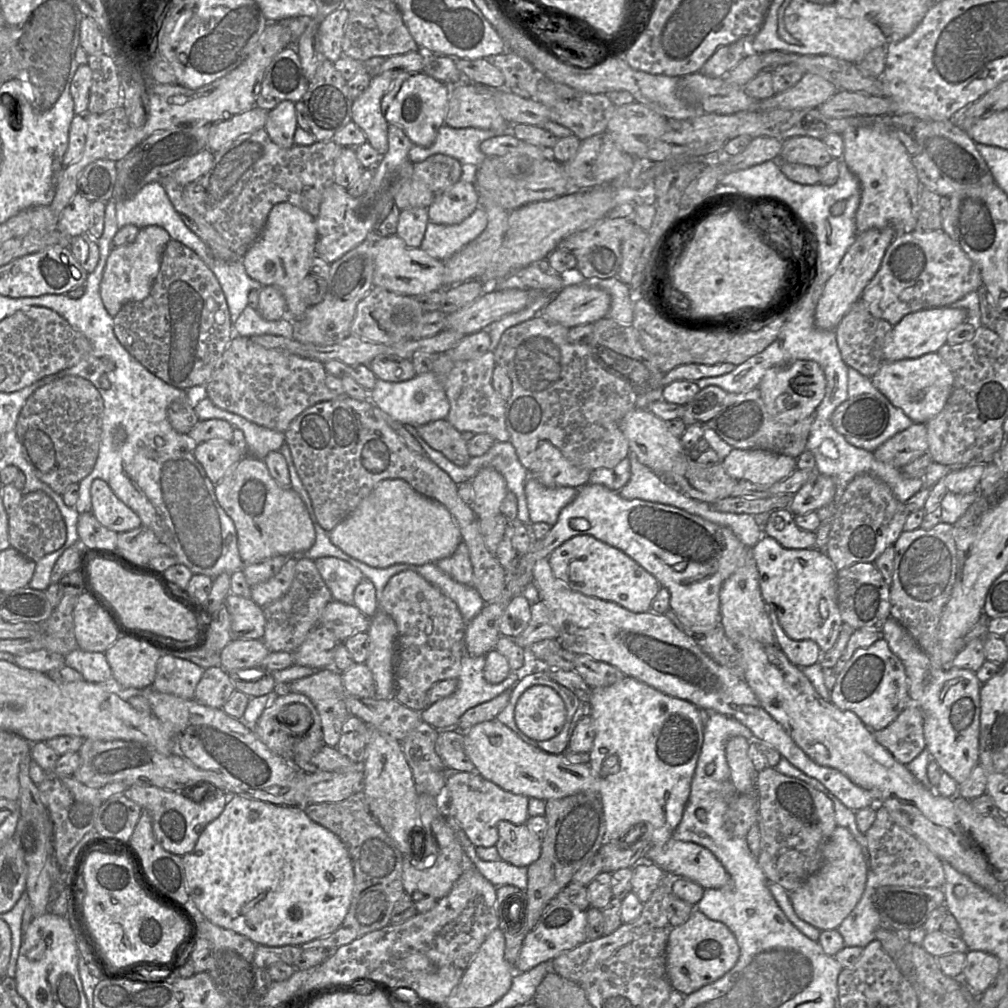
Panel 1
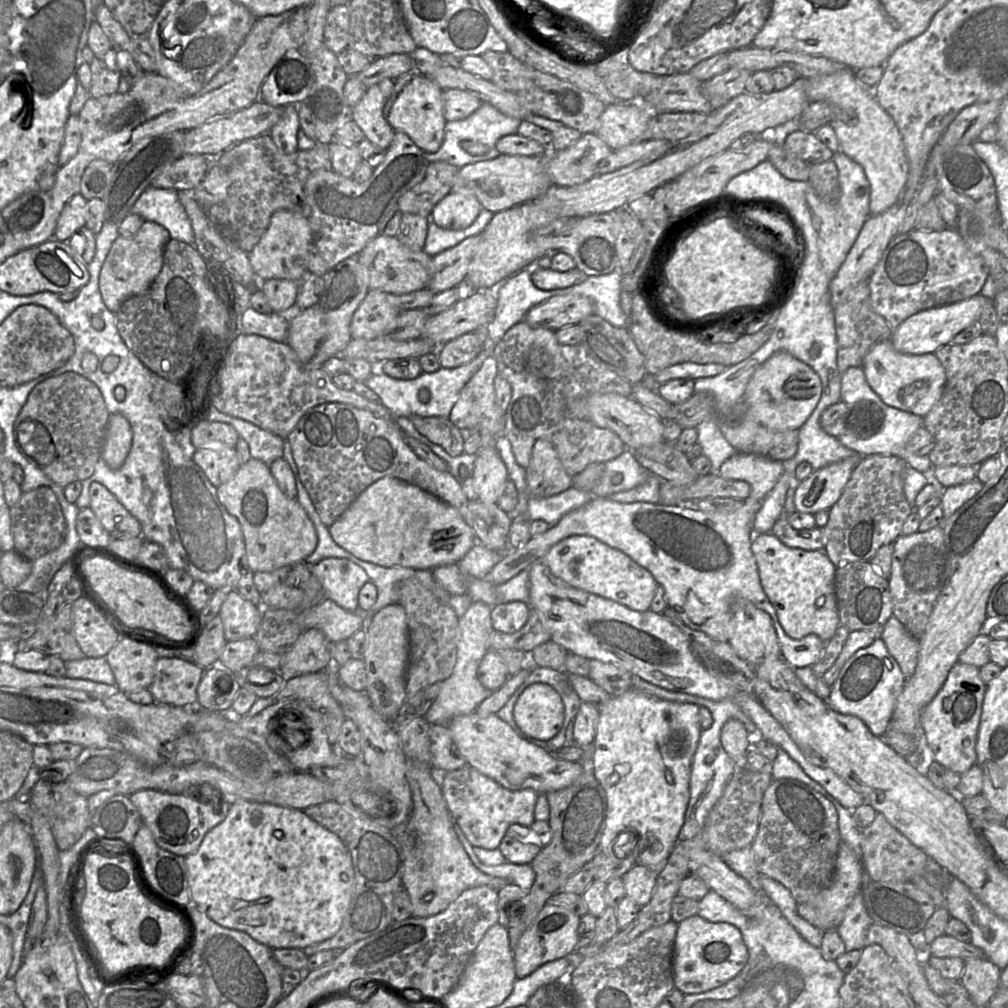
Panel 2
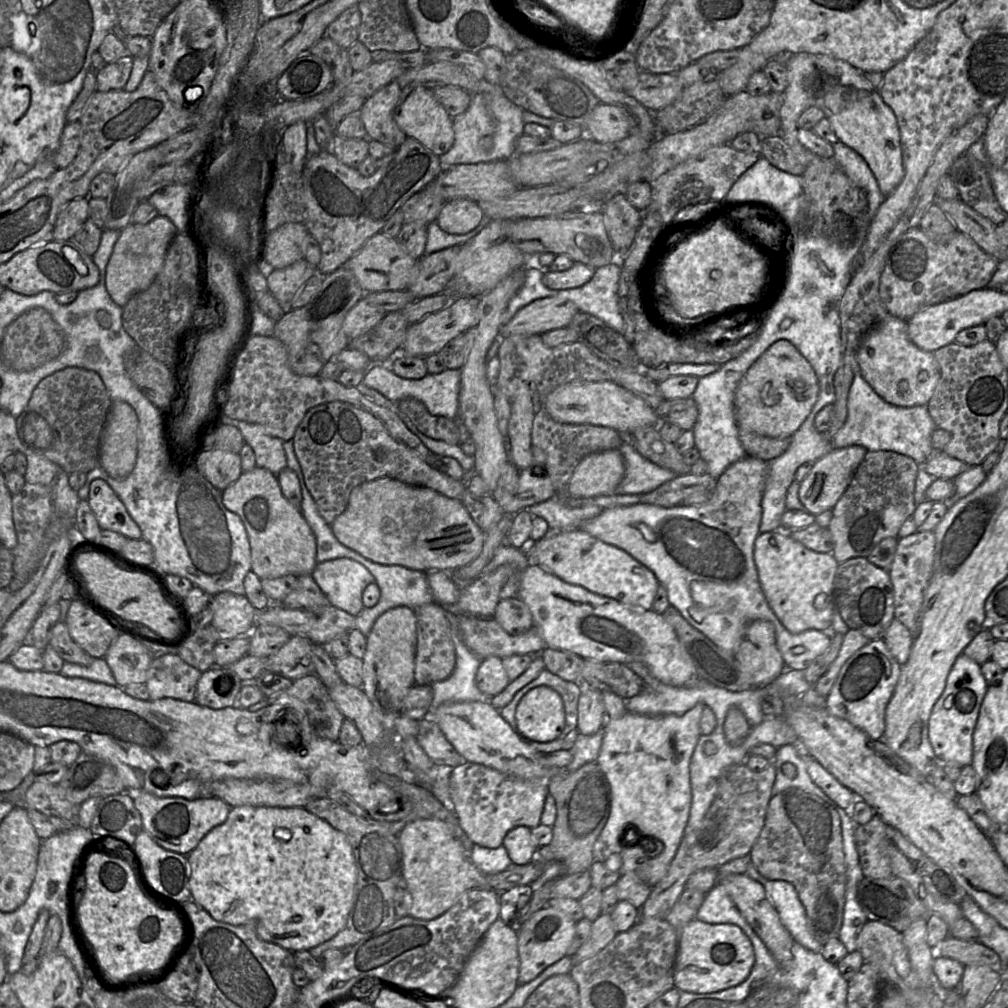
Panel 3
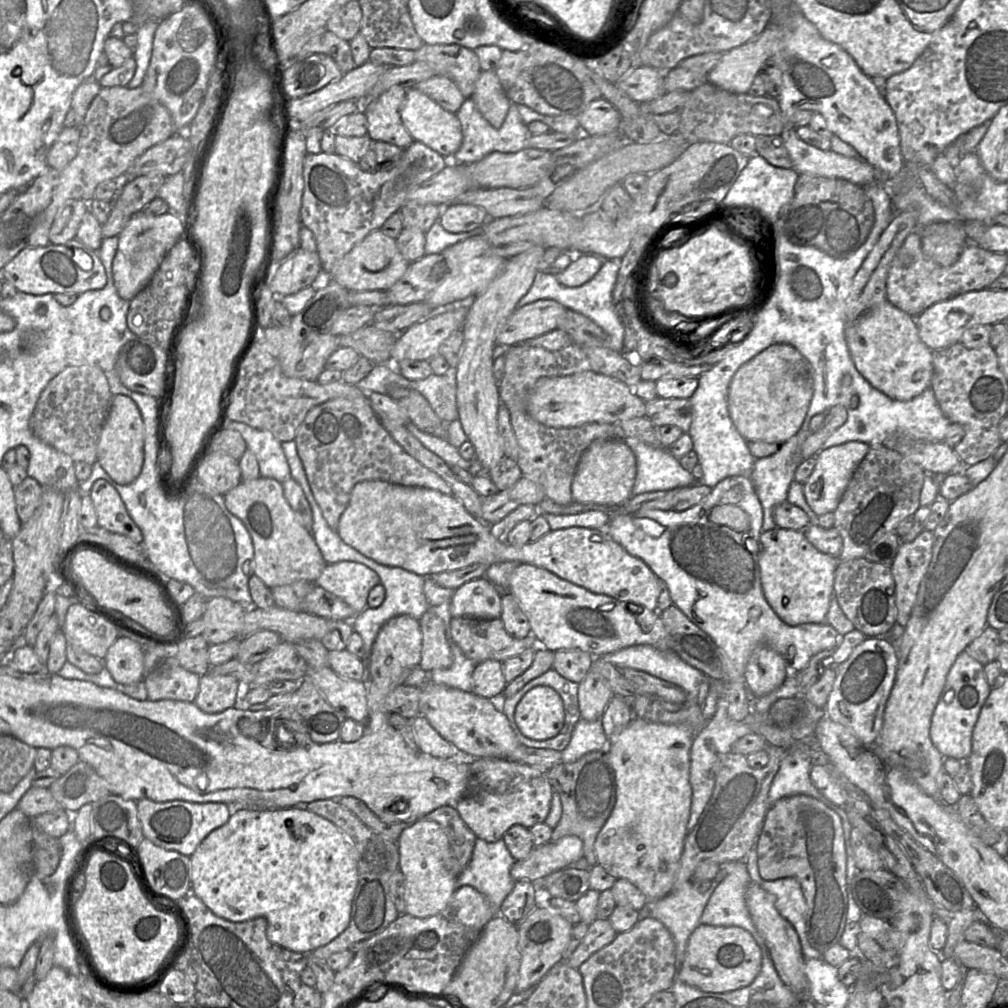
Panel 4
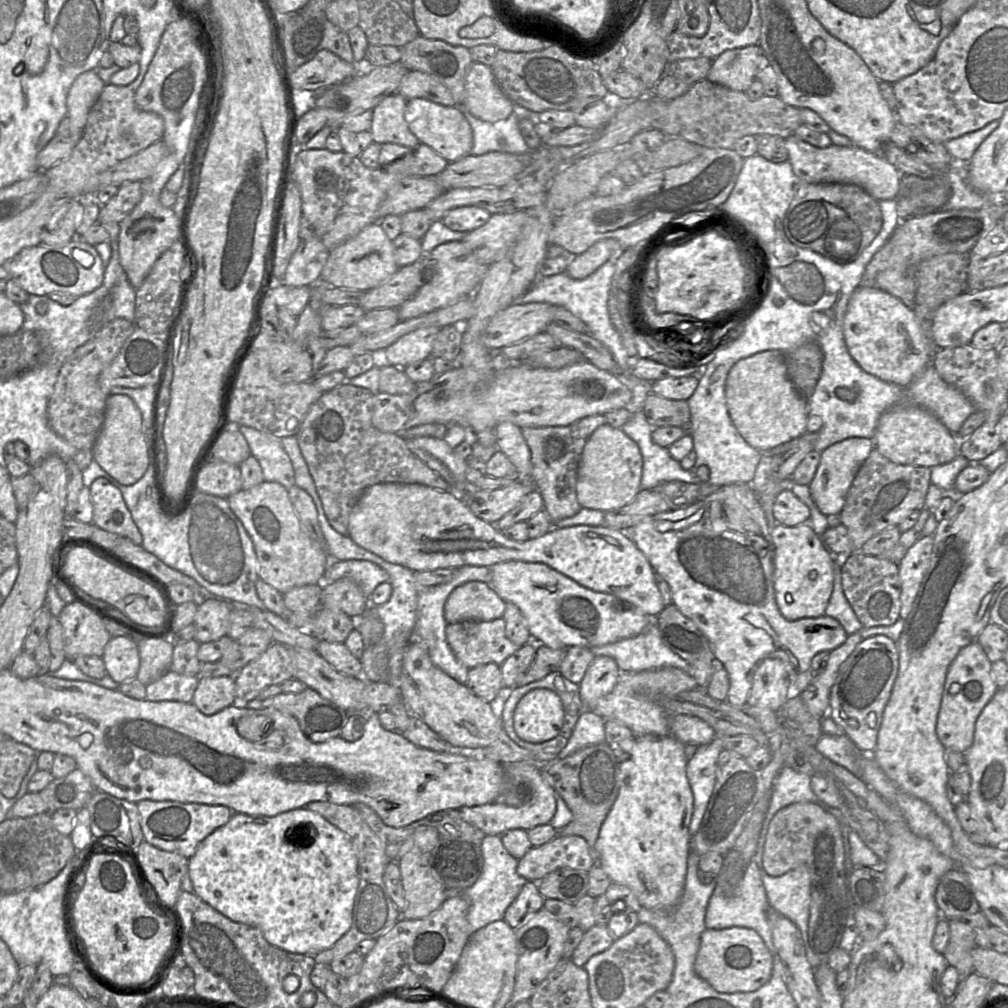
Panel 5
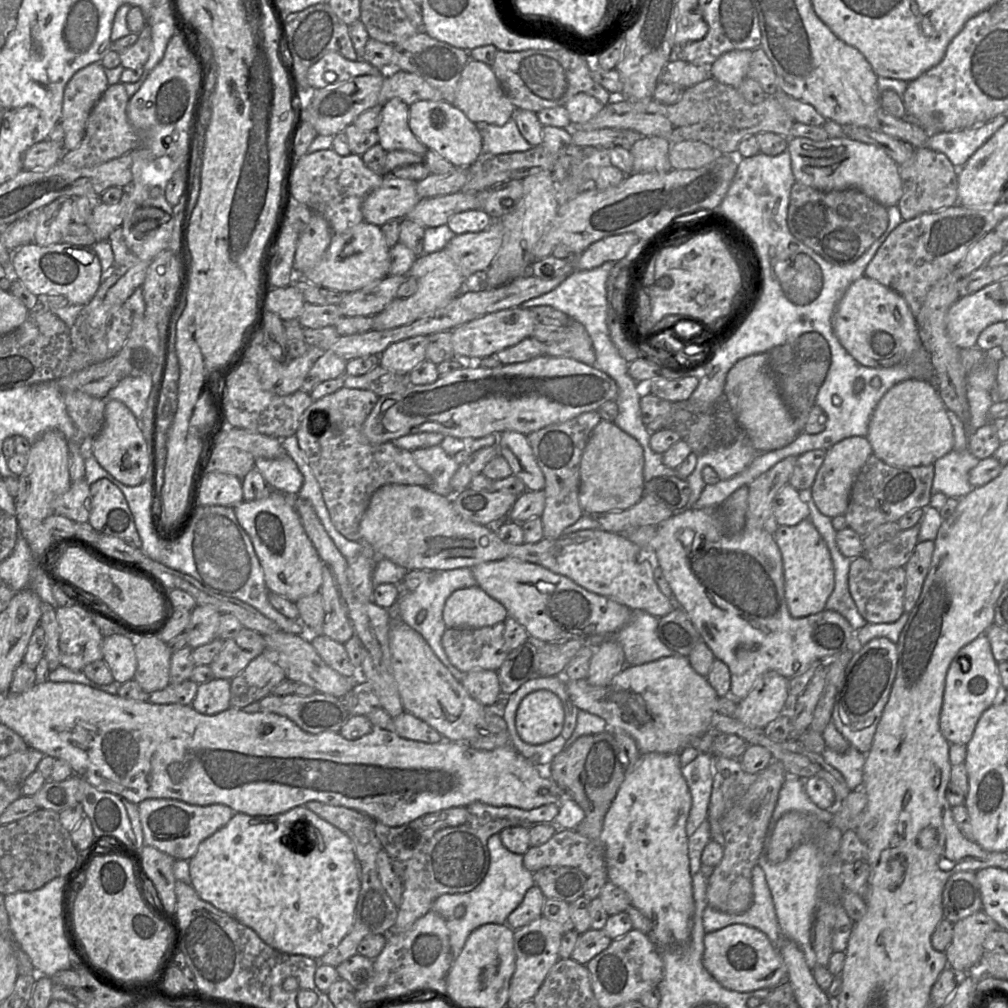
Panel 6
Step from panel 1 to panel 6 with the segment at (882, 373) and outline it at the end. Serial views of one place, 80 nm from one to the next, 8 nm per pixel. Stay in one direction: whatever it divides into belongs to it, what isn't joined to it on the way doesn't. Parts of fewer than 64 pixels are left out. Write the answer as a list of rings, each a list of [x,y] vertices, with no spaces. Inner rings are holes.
[[[865,275],[854,281],[838,302],[832,328],[844,349],[870,368],[904,363],[921,345],[916,318],[903,297]]]

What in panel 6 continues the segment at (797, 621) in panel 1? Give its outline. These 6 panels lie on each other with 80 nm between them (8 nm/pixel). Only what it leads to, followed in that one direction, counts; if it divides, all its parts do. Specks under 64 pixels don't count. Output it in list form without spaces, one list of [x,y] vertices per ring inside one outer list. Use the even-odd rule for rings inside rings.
[[[804,519],[794,526],[779,526],[773,535],[781,552],[785,599],[790,615],[803,618],[825,609],[834,589],[834,568],[829,549],[811,522]]]

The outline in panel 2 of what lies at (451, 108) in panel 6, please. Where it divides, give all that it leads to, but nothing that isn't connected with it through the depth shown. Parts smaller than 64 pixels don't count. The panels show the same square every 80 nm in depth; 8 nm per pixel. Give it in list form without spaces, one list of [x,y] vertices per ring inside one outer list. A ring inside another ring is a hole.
[[[416,71],[406,73],[395,80],[393,92],[383,108],[383,114],[395,131],[406,133],[423,151],[435,153],[444,140],[443,89],[430,77]]]

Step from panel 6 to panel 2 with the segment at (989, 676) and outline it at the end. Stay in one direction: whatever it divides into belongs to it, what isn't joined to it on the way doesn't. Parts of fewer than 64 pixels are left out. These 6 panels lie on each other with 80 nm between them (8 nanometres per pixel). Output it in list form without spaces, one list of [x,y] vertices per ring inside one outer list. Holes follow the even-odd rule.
[[[956,662],[939,692],[921,712],[932,759],[960,775],[977,762],[976,742],[986,685],[978,667]]]

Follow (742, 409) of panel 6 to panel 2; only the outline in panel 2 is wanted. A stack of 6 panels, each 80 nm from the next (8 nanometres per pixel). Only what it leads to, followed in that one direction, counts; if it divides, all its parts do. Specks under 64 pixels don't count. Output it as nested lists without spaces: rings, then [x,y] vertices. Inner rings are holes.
[[[783,351],[774,353],[750,378],[744,393],[755,420],[772,431],[799,429],[817,406],[822,394],[819,375],[807,364]]]

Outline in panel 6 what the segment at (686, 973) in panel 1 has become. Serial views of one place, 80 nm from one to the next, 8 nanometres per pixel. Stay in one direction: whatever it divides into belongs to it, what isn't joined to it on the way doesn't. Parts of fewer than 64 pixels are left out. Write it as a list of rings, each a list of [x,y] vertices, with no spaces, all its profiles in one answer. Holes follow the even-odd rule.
[[[732,924],[706,933],[702,963],[721,986],[736,992],[773,989],[786,977],[786,967],[779,950],[763,932],[743,924]]]

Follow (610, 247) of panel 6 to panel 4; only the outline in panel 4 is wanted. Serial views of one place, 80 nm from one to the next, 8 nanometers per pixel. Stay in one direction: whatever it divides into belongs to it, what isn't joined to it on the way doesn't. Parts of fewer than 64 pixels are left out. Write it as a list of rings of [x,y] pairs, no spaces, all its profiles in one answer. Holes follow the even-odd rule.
[[[592,254],[572,255],[572,262],[561,273],[557,281],[566,287],[579,287],[590,281],[602,267],[604,259]]]

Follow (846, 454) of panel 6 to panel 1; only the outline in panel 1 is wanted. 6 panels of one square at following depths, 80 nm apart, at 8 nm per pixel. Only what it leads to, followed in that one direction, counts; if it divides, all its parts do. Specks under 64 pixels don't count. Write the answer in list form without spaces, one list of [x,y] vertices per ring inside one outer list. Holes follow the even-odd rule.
[[[817,474],[813,480],[806,483],[793,495],[788,509],[794,516],[805,515],[832,504],[834,496],[833,480],[828,476]]]

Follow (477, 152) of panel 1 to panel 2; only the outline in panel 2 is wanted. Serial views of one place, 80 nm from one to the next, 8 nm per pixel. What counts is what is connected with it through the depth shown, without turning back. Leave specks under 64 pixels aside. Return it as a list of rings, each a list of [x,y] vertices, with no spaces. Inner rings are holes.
[[[482,102],[480,107],[467,118],[450,122],[447,121],[441,147],[435,153],[424,151],[424,156],[429,162],[445,161],[458,168],[472,163],[492,160],[500,155],[496,149],[497,141],[506,135],[517,134],[521,122],[518,118],[504,115],[490,103]],[[463,141],[482,143],[487,147],[487,152],[482,155],[473,156],[462,148],[461,143]]]

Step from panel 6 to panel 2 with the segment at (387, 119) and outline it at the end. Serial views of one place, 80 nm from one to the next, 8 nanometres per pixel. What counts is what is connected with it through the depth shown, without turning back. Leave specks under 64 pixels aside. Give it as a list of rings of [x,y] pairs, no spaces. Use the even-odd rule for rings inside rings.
[[[385,78],[368,87],[362,99],[352,108],[352,119],[363,131],[365,138],[383,150],[390,146],[395,133],[383,114],[394,85],[394,79]]]

